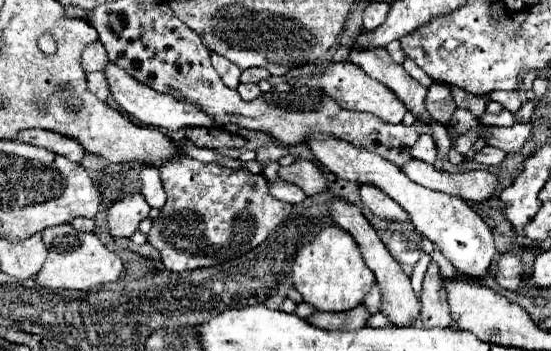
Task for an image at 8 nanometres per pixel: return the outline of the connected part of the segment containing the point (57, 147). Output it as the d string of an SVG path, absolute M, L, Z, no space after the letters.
M27 129L23 133L19 133L17 137L19 141L23 143L29 143L29 145L37 145L37 147L43 147L47 151L53 151L57 155L63 155L63 157L69 157L71 161L81 161L85 157L85 149L81 147L79 141L75 139L69 139L65 135L59 135L55 131L45 131L45 129Z

